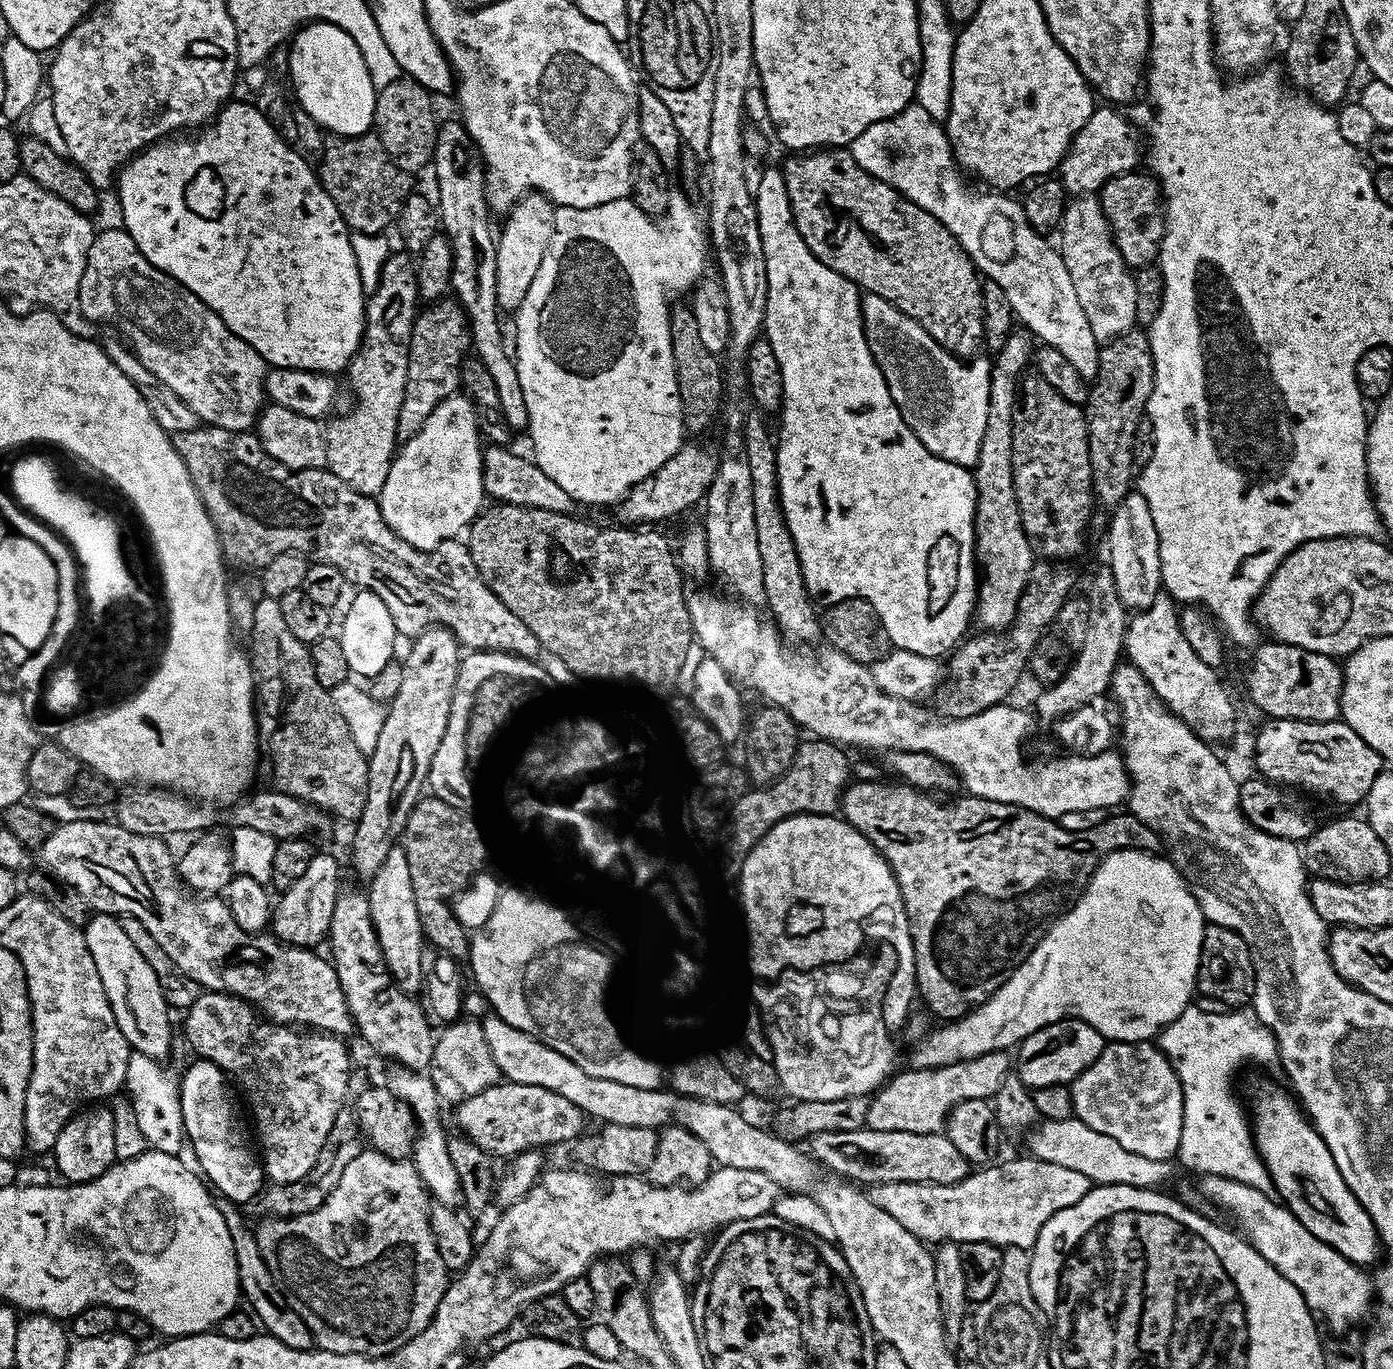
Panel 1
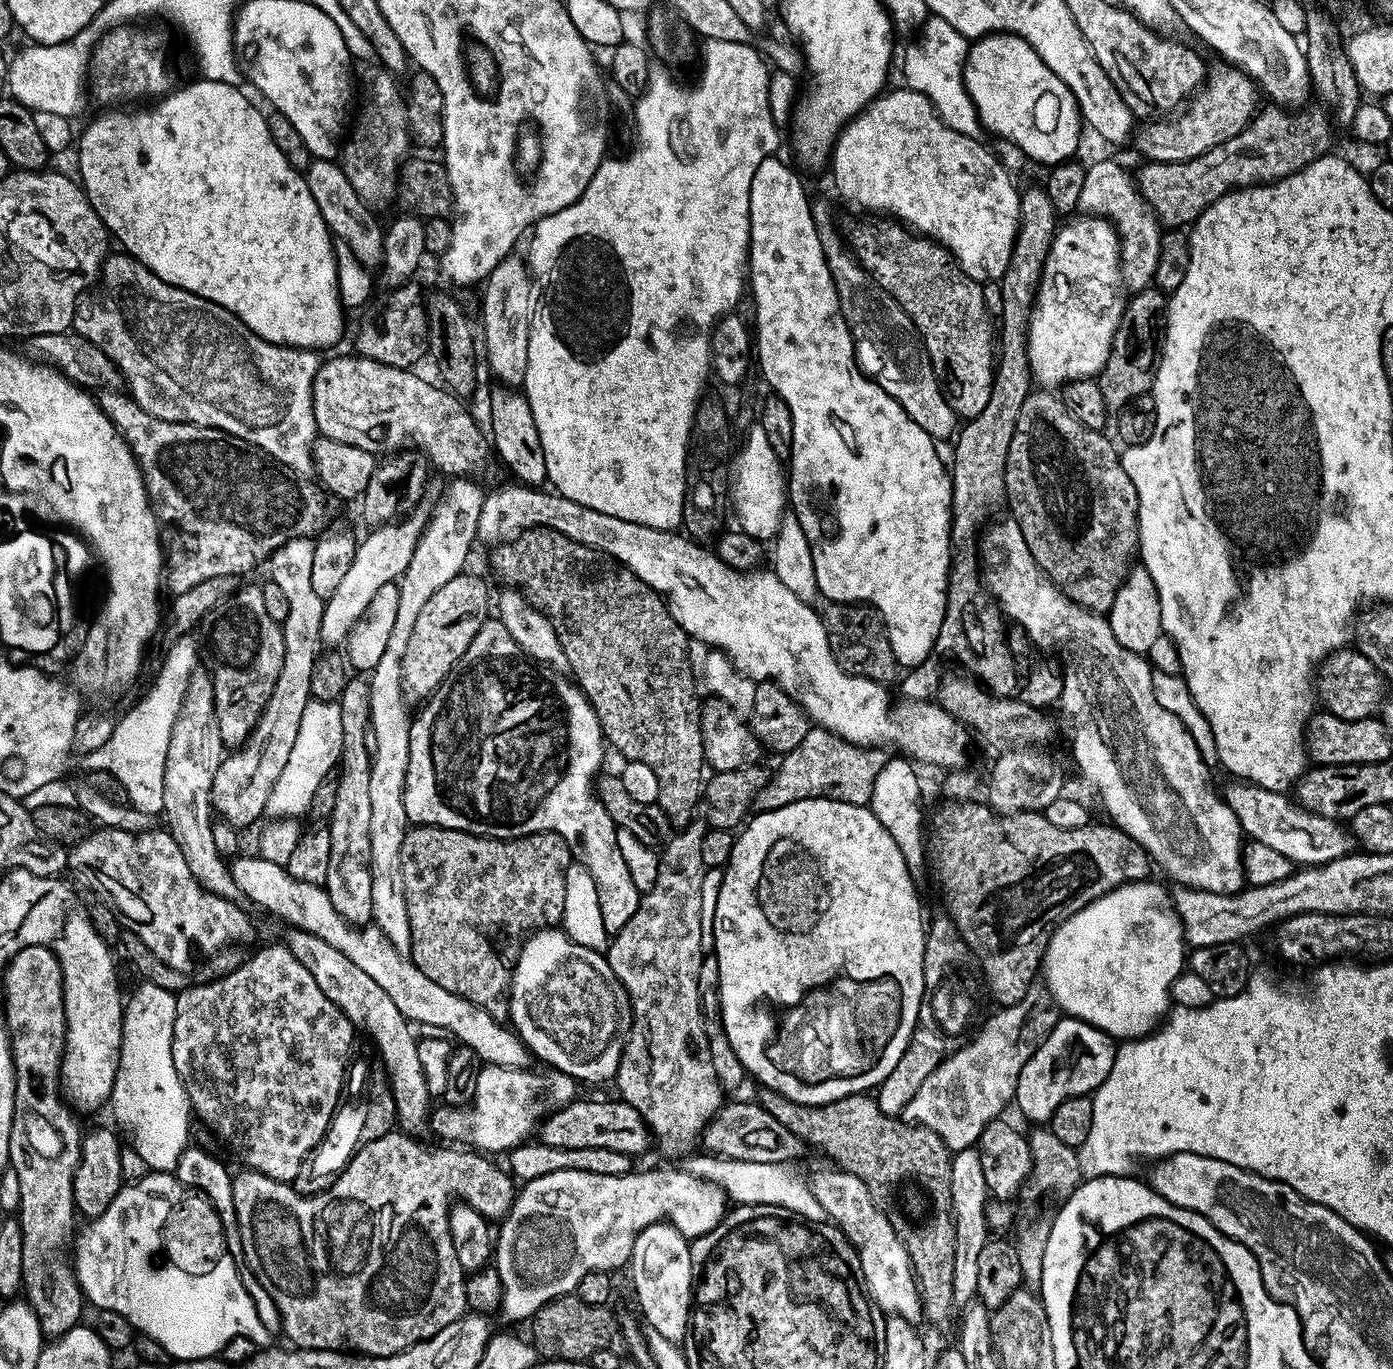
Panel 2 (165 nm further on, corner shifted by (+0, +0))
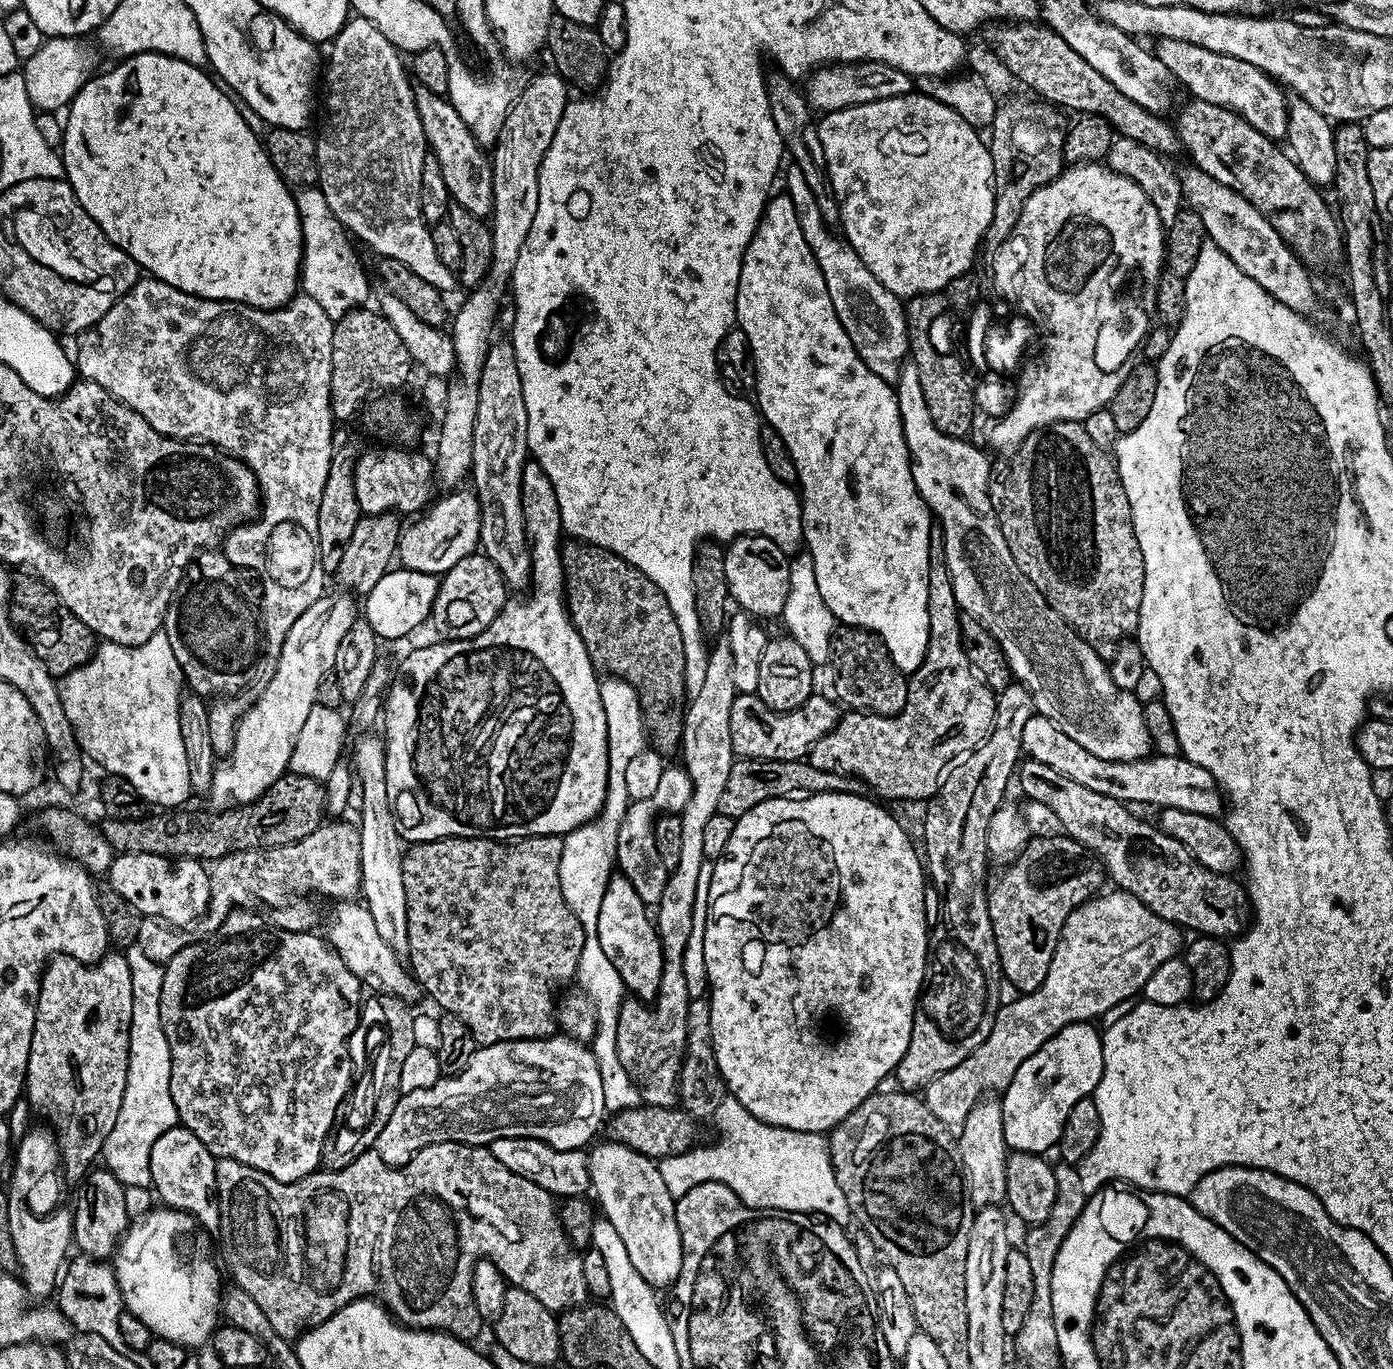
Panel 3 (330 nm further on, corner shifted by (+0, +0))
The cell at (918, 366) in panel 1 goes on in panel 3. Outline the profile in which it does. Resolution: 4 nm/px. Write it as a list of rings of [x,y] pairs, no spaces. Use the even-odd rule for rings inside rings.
[[[789,163],[787,168],[782,176],[783,191],[790,202],[794,202],[794,214],[798,214],[798,226],[802,226],[806,246],[810,246],[822,270],[822,278],[826,278],[826,290],[830,290],[830,302],[834,302],[834,314],[838,314],[838,322],[842,322],[861,362],[871,372],[878,374],[878,378],[895,382],[910,352],[908,321],[901,297],[886,290],[886,286],[882,286],[882,282],[878,282],[878,278],[866,270],[862,258],[858,258],[843,235],[836,233],[835,236],[832,233],[835,231],[822,218],[822,210],[818,210],[818,198],[814,198],[814,190],[810,190],[802,170],[798,170],[793,163]]]

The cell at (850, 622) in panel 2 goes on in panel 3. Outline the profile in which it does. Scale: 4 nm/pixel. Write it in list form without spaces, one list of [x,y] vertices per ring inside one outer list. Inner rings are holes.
[[[855,626],[837,627],[832,634],[830,660],[833,665],[836,663],[836,672],[840,675],[835,695],[841,705],[848,704],[844,706],[873,716],[897,716],[906,706],[909,677],[894,666],[886,646],[873,632]]]

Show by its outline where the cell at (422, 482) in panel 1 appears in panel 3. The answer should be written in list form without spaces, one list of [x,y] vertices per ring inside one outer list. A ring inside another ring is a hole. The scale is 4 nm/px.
[[[348,594],[321,596],[286,634],[286,642],[280,648],[276,670],[266,690],[255,704],[244,713],[236,727],[236,741],[232,747],[229,768],[215,769],[211,795],[220,800],[232,800],[233,805],[250,804],[257,800],[278,777],[289,771],[290,754],[306,717],[316,703],[318,682],[336,667],[338,646],[346,638],[346,630],[358,619],[358,604]]]

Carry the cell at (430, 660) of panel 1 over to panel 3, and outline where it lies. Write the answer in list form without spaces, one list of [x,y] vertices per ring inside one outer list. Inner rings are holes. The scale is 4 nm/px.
[[[482,554],[462,558],[458,566],[443,573],[441,580],[444,581],[441,584],[439,581],[432,598],[430,624],[436,627],[436,632],[440,635],[437,637],[445,641],[469,640],[482,634],[482,630],[486,630],[486,626],[494,622],[496,615],[510,599],[510,589],[504,583],[498,566],[494,566],[494,562],[490,562],[490,558]]]

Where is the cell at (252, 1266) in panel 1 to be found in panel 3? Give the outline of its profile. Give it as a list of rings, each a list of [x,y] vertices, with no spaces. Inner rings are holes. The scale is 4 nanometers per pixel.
[[[177,1126],[166,1130],[158,1142],[154,1142],[154,1150],[150,1150],[151,1187],[155,1195],[160,1196],[165,1205],[177,1208],[179,1212],[191,1213],[194,1208],[212,1208],[208,1217],[202,1220],[203,1227],[220,1227],[220,1209],[216,1190],[216,1162],[217,1157],[193,1134],[188,1128]]]

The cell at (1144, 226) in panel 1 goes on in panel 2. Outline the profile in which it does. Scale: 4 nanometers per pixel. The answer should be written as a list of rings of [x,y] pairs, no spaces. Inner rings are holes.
[[[1268,106],[1265,112],[1257,111],[1240,133],[1206,150],[1200,157],[1169,164],[1162,161],[1142,163],[1134,172],[1136,186],[1161,221],[1185,216],[1188,222],[1194,222],[1228,192],[1254,188],[1258,184],[1273,184],[1275,180],[1286,178],[1310,166],[1310,162],[1329,155],[1333,151],[1334,125],[1327,111],[1308,111],[1293,114],[1279,106]]]

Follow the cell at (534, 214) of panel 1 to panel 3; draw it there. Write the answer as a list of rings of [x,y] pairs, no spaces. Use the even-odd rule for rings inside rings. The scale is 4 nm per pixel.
[[[493,343],[486,354],[478,386],[478,418],[474,418],[474,454],[470,484],[480,499],[480,548],[482,555],[490,558],[502,574],[509,589],[527,589],[534,575],[532,549],[526,538],[524,511],[522,510],[522,470],[529,463],[528,439],[526,438],[526,401],[522,398],[522,378],[518,374],[518,362],[511,343]]]

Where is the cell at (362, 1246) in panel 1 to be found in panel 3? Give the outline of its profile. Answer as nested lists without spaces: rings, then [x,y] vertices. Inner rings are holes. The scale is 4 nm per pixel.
[[[438,1142],[437,1144],[427,1144],[425,1148],[415,1152],[411,1160],[402,1168],[391,1168],[386,1162],[382,1162],[382,1158],[375,1150],[365,1150],[353,1161],[350,1161],[344,1169],[317,1170],[306,1178],[287,1184],[270,1178],[270,1174],[266,1174],[254,1166],[246,1166],[237,1160],[217,1159],[216,1190],[220,1209],[218,1235],[224,1239],[224,1260],[228,1263],[229,1270],[232,1271],[233,1278],[231,1279],[236,1286],[246,1290],[246,1293],[250,1294],[255,1302],[258,1302],[268,1321],[274,1326],[274,1330],[282,1338],[291,1342],[309,1332],[314,1326],[326,1322],[326,1318],[330,1318],[335,1312],[342,1310],[342,1306],[346,1306],[351,1300],[372,1298],[377,1294],[384,1307],[396,1317],[397,1321],[409,1328],[449,1332],[451,1336],[456,1336],[459,1340],[475,1341],[475,1336],[480,1332],[482,1319],[474,1304],[474,1294],[471,1293],[472,1268],[478,1260],[493,1260],[496,1256],[500,1256],[498,1270],[501,1271],[507,1283],[513,1288],[521,1288],[534,1294],[534,1298],[538,1298],[538,1302],[542,1302],[542,1306],[546,1306],[546,1310],[550,1310],[553,1314],[561,1314],[569,1308],[583,1305],[589,1299],[589,1294],[586,1281],[582,1276],[581,1257],[572,1253],[574,1248],[564,1231],[563,1224],[552,1224],[552,1220],[548,1220],[548,1212],[544,1212],[544,1220],[536,1220],[536,1224],[540,1224],[540,1232],[536,1232],[536,1240],[532,1240],[532,1260],[528,1260],[528,1256],[524,1256],[524,1260],[520,1260],[520,1252],[524,1252],[524,1248],[520,1248],[520,1244],[524,1244],[524,1236],[516,1236],[516,1232],[524,1232],[524,1208],[520,1208],[520,1216],[516,1216],[516,1220],[512,1220],[512,1244],[508,1244],[508,1240],[500,1240],[500,1236],[488,1236],[488,1212],[492,1212],[492,1208],[496,1208],[496,1212],[504,1212],[504,1200],[500,1200],[500,1196],[496,1196],[496,1192],[504,1192],[504,1184],[508,1184],[508,1176],[504,1176],[504,1172],[500,1172],[500,1168],[496,1168],[497,1161],[498,1158],[494,1158],[494,1154],[484,1146]],[[500,1176],[504,1176],[504,1180],[500,1180]],[[496,1180],[500,1180],[500,1184],[496,1184]],[[544,1224],[552,1224],[552,1228],[548,1228],[548,1232],[544,1232]],[[504,1256],[512,1256],[512,1260],[504,1260]]]

